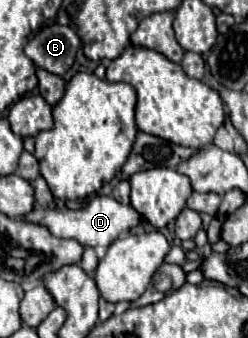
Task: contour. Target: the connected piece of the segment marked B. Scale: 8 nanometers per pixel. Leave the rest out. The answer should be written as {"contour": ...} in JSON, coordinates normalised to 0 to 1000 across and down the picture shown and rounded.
{"contour":[[[202,74],[129,104],[97,157],[137,180],[145,198],[185,204],[218,222],[258,222],[323,145],[323,115],[274,74]]]}

